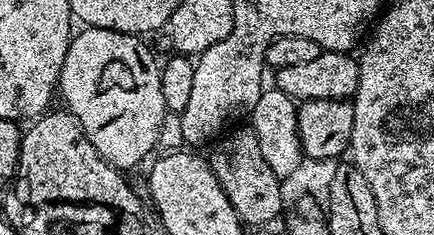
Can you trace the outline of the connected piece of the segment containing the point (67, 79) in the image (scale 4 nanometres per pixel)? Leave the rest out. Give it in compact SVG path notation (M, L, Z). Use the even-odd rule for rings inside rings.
M84 27L68 42L66 59L62 63L59 96L64 96L67 112L73 113L84 128L85 135L94 143L98 155L111 165L125 167L149 160L148 152L159 146L159 133L166 112L160 82L161 62L147 40L134 33L123 33L113 29Z

